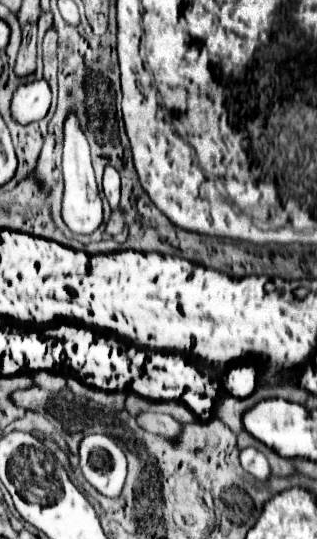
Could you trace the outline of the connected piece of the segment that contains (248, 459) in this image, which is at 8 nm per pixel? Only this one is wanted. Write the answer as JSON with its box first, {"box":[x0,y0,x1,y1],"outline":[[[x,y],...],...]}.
{"box":[241,448,271,482],"outline":[[[255,448],[241,450],[241,466],[245,472],[249,472],[253,478],[257,478],[261,482],[269,480],[269,476],[271,476],[271,468],[269,468],[265,454]]]}

